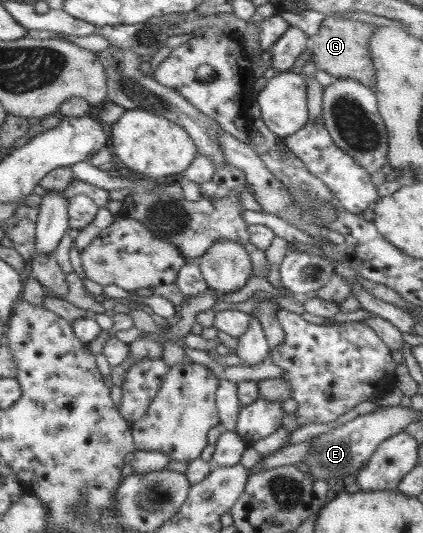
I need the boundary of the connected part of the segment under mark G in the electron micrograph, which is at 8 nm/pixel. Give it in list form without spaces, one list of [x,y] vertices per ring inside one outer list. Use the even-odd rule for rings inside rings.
[[[338,16],[326,17],[318,30],[309,40],[308,48],[312,50],[312,61],[317,70],[324,70],[336,79],[352,79],[364,86],[376,86],[376,70],[374,70],[372,56],[369,54],[369,39],[373,36],[376,25],[365,24],[361,21],[341,18]]]

